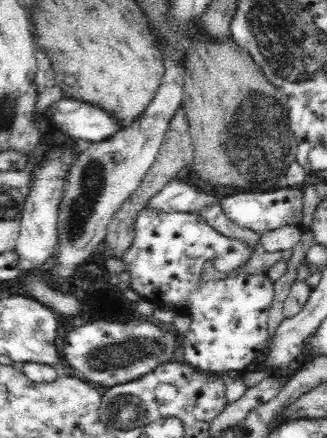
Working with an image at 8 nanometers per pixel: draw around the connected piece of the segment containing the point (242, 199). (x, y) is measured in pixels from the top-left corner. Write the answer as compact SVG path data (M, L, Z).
M282 184L277 190L231 194L222 198L220 202L228 219L244 229L251 229L254 233L262 235L287 225L302 229L303 192L301 187L290 188Z

